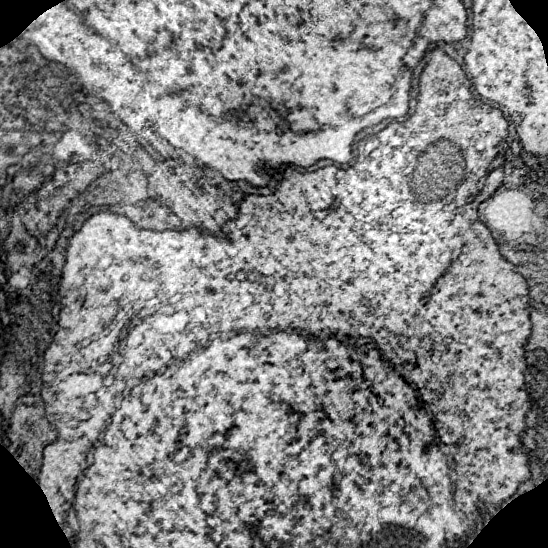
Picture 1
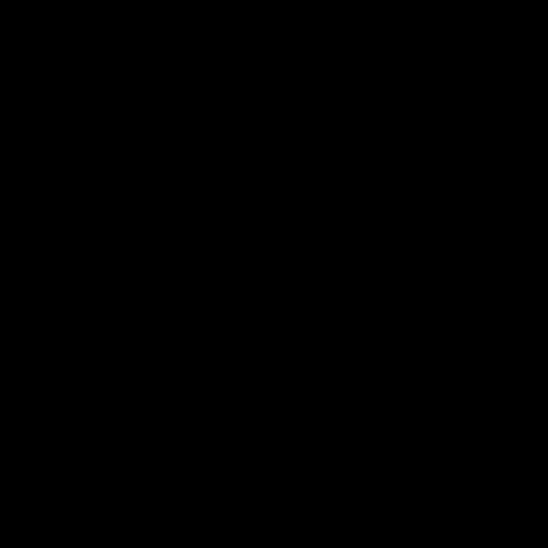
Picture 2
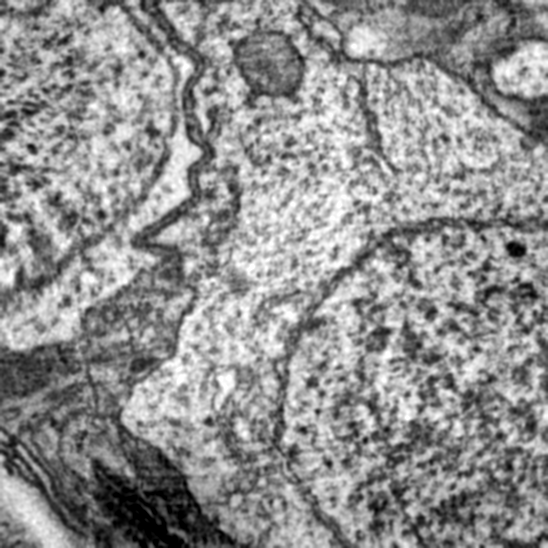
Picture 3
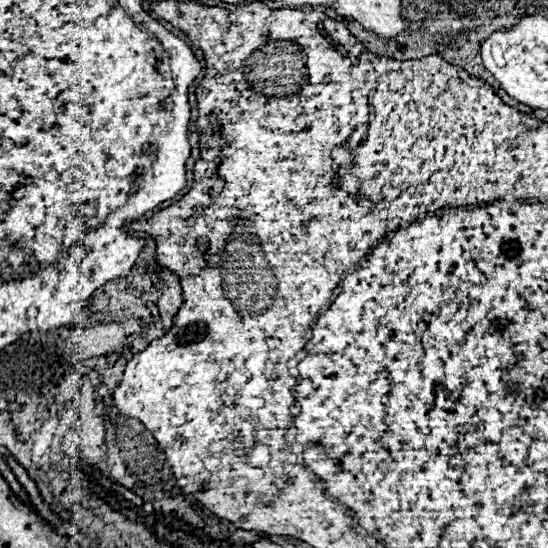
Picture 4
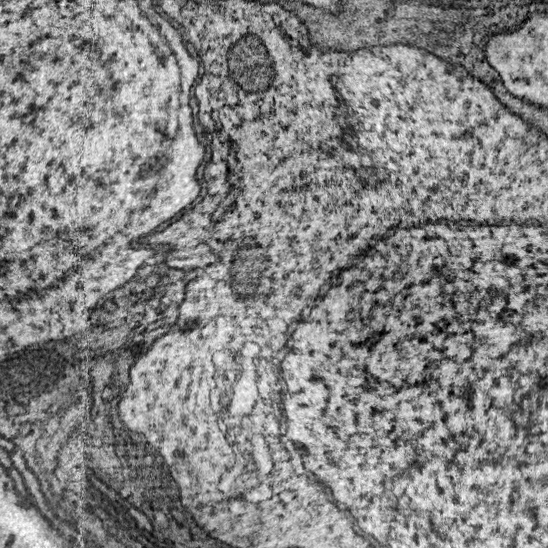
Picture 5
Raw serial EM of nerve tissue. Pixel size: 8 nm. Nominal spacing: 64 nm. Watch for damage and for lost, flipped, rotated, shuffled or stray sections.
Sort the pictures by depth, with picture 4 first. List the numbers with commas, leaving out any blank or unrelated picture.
4, 5, 3, 1

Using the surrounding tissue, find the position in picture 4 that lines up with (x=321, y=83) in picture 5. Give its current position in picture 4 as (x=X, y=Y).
(x=359, y=97)

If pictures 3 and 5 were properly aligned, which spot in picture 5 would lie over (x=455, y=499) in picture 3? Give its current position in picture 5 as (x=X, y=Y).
(x=460, y=510)

